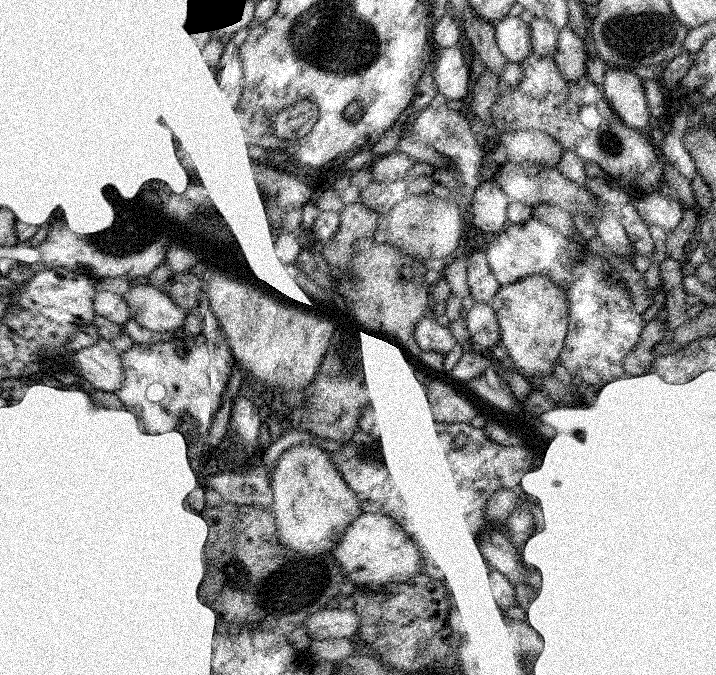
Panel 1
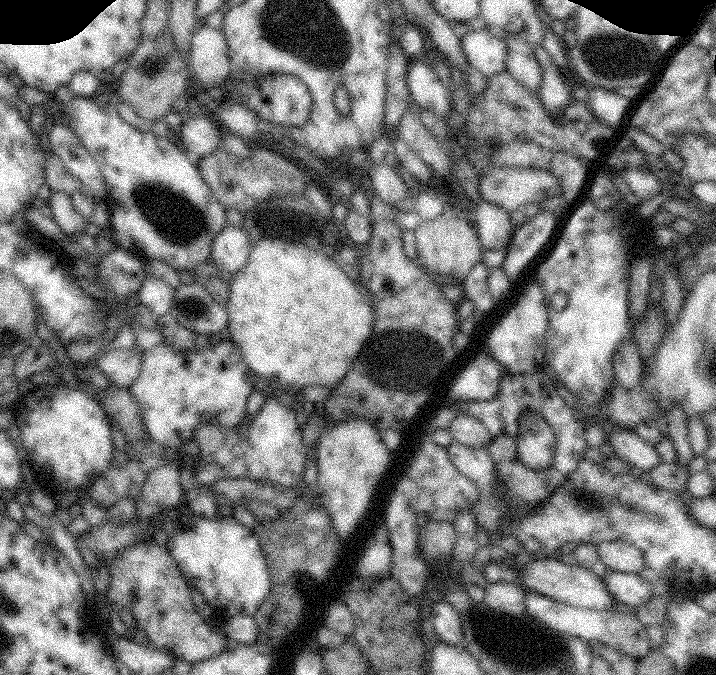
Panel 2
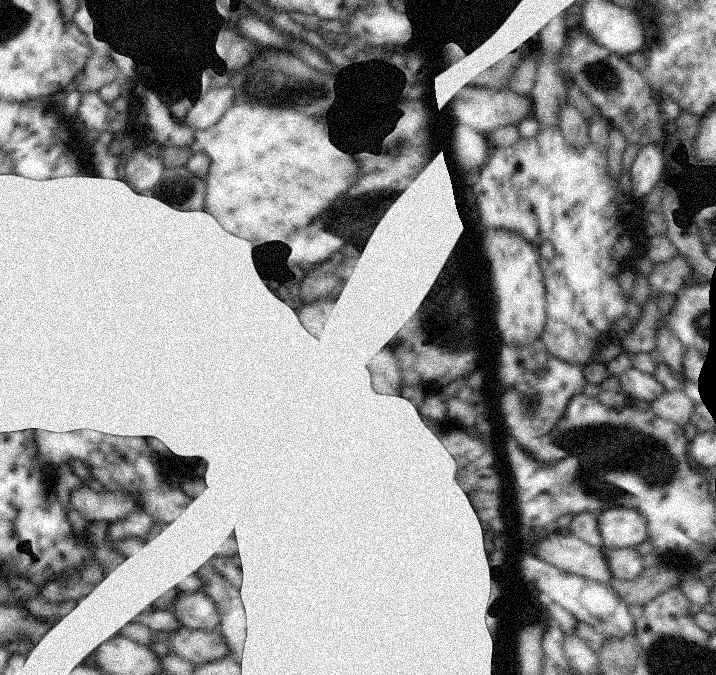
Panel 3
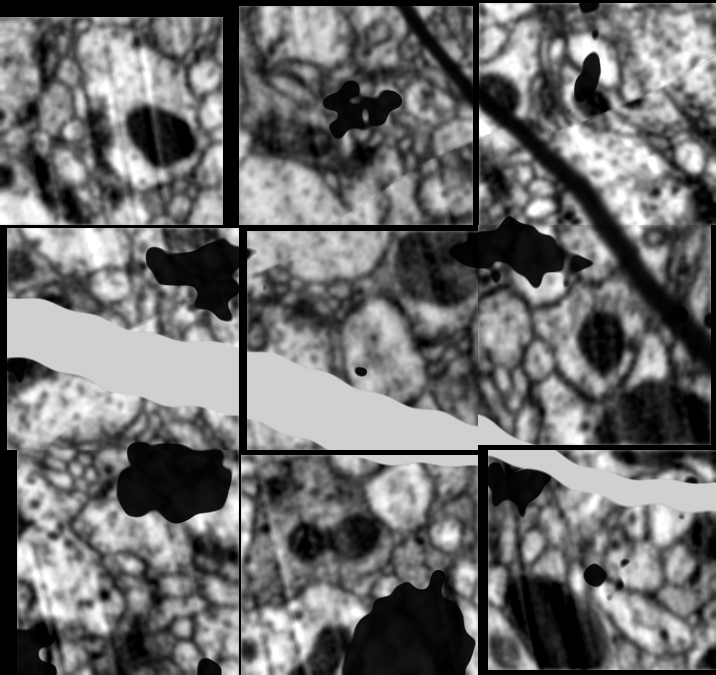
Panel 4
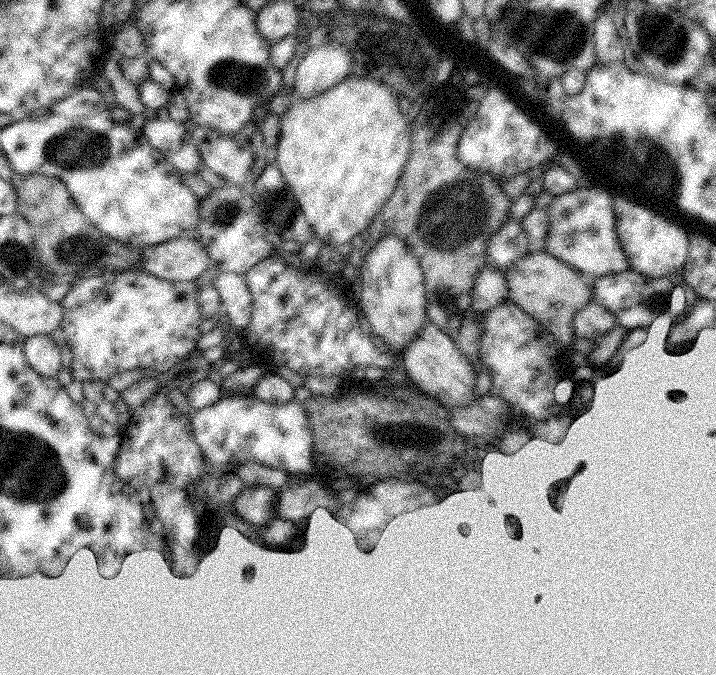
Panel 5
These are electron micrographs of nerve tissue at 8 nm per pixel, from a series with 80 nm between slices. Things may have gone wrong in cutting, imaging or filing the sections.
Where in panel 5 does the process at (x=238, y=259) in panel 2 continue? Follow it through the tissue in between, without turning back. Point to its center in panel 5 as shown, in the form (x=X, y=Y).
(x=324, y=67)

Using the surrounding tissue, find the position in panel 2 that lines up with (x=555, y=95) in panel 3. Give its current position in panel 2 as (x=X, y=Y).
(x=569, y=166)

